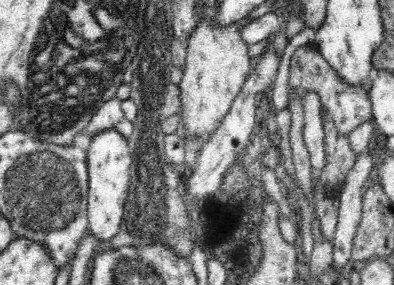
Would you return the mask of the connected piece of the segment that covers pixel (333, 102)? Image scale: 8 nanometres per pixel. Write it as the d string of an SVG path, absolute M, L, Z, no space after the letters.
M312 44L299 47L293 53L289 65L288 84L289 94L294 91L302 96L309 89L315 91L319 95L321 108L328 113L339 135L349 135L355 127L359 127L365 121L370 121L373 117L369 92L363 86L351 86L347 82L343 82L341 77L335 74L335 69L331 68L329 62Z

